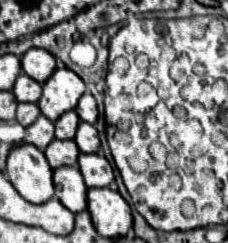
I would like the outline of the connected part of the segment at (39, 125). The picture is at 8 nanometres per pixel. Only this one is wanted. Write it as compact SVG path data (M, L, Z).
M40 115L30 127L26 127L26 143L38 149L46 149L52 139L54 139L54 123L44 115Z

